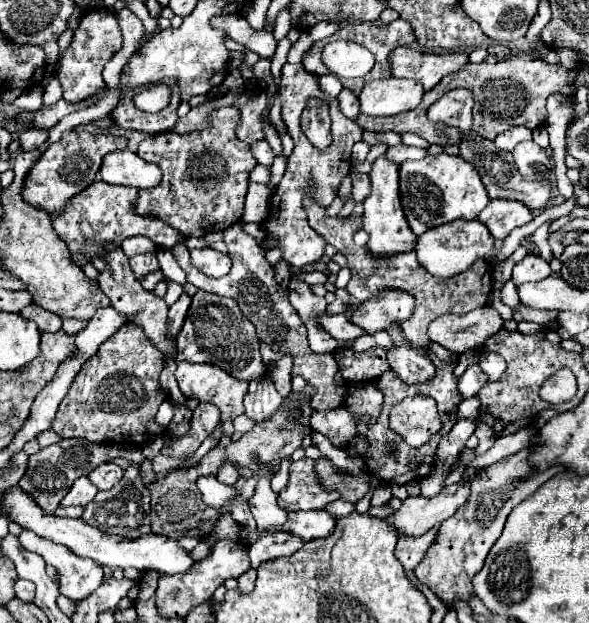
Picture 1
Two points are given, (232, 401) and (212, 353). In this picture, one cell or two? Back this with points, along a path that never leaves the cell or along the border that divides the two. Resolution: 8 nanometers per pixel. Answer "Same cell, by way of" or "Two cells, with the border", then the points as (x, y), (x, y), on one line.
Two cells, with the border (177, 363), (190, 361), (196, 364), (213, 364), (218, 368), (224, 369), (224, 372), (229, 373), (235, 379), (248, 382)

